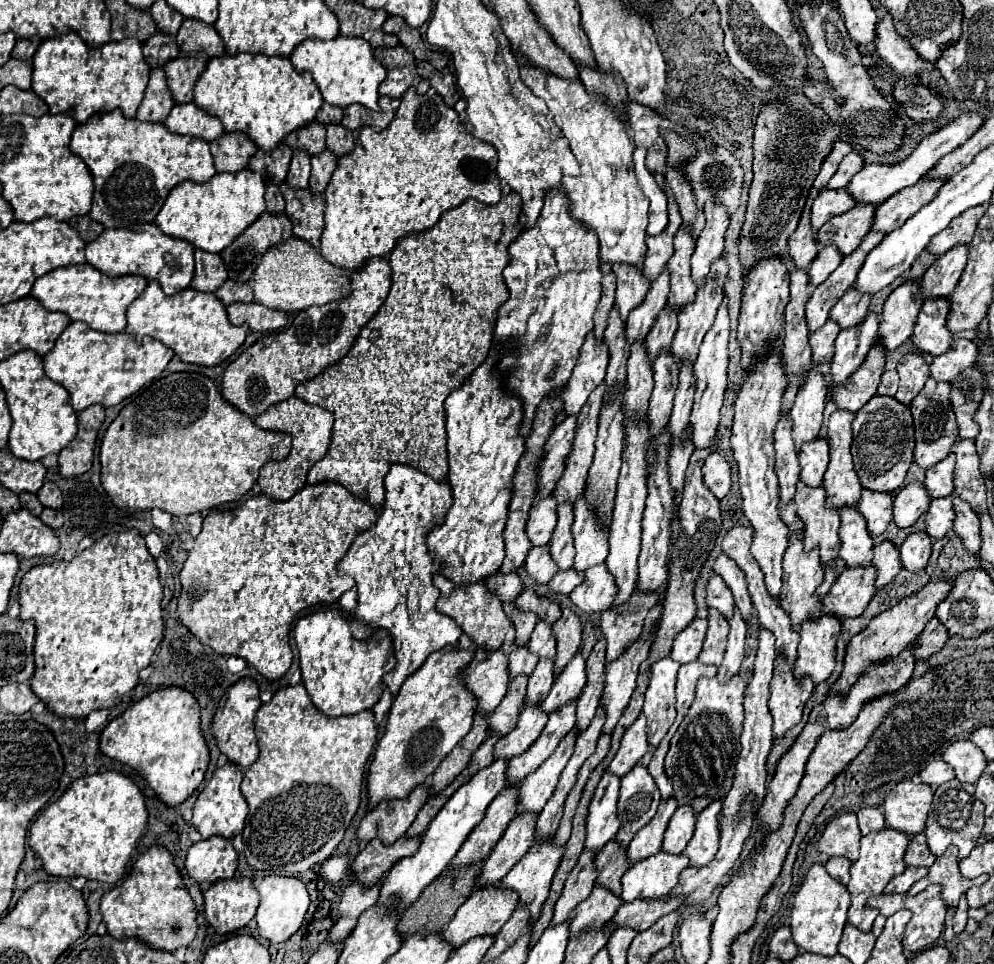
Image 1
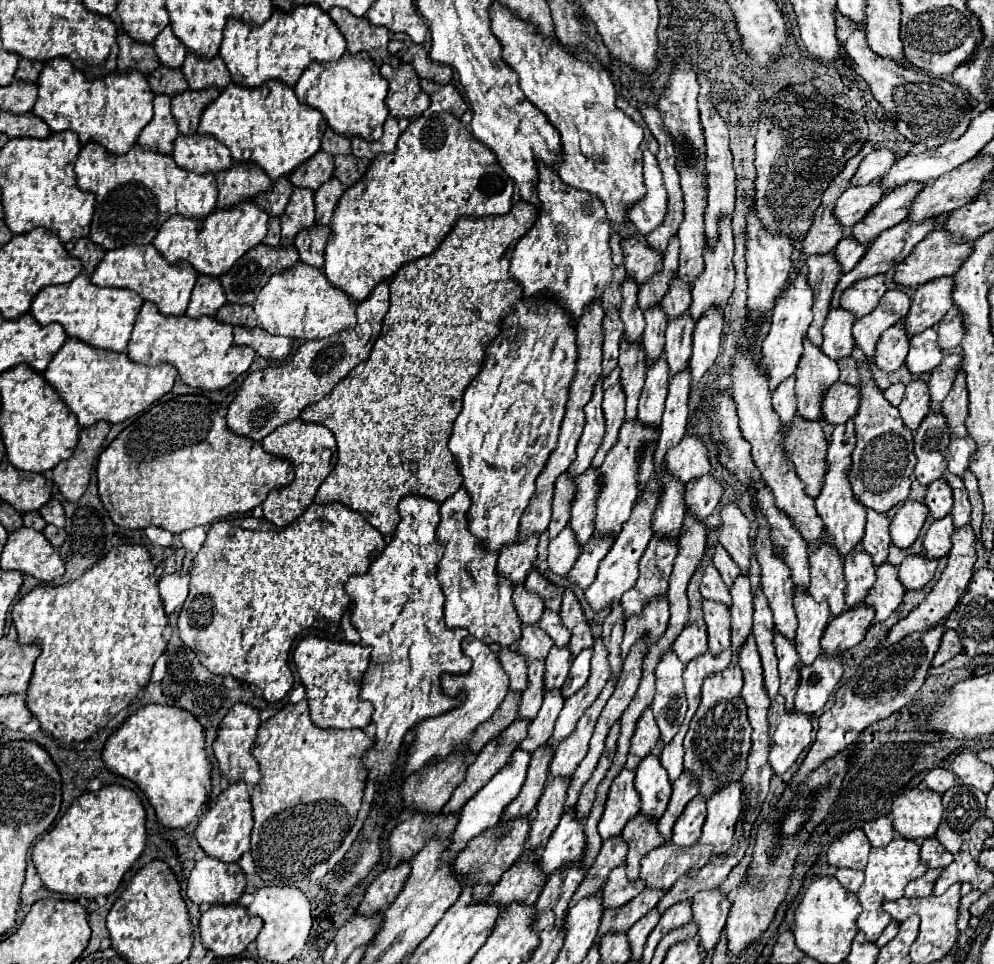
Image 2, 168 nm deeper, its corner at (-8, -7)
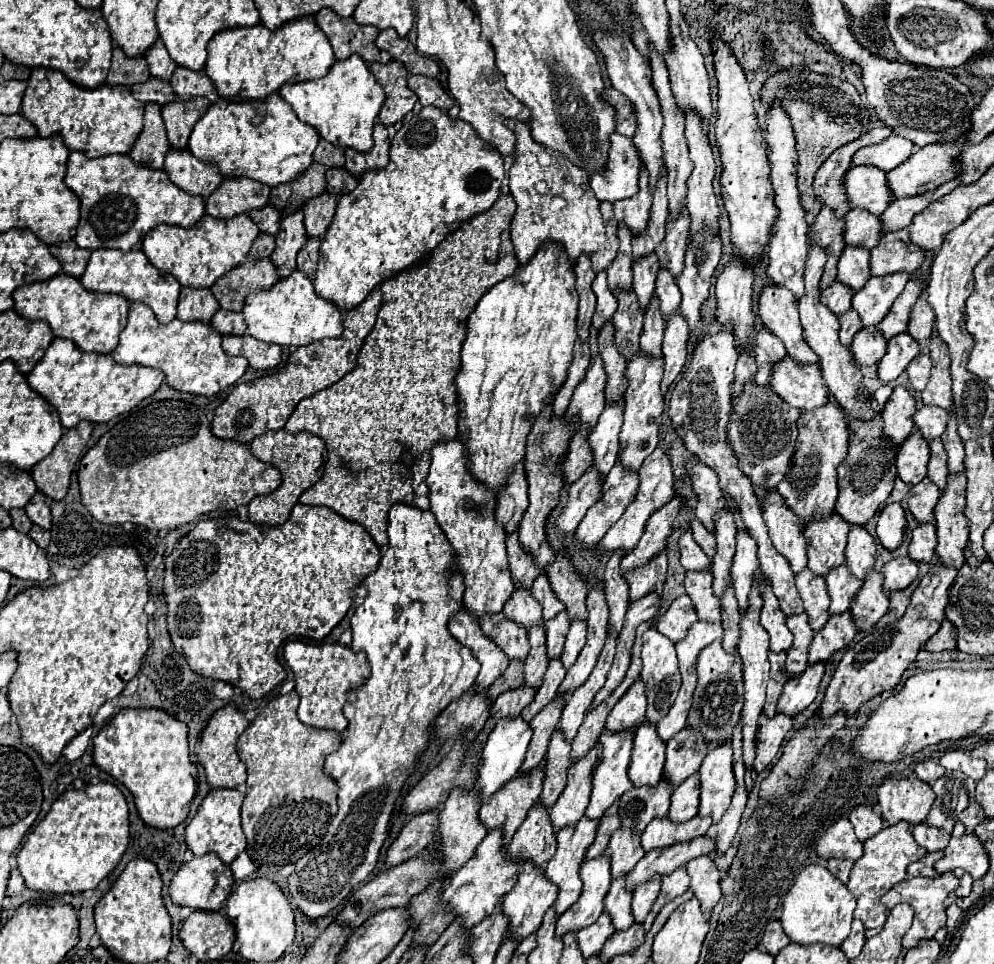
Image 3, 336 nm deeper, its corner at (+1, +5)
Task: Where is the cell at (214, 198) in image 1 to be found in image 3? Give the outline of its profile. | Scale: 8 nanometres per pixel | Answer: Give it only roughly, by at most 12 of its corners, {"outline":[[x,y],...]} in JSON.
{"outline":[[247,215],[157,225],[143,253],[181,287],[209,289],[245,263]]}

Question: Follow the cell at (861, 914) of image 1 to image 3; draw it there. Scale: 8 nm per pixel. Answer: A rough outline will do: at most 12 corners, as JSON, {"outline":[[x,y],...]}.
{"outline":[[909,823],[867,839],[847,889],[855,917],[883,927],[881,897],[927,849]]}

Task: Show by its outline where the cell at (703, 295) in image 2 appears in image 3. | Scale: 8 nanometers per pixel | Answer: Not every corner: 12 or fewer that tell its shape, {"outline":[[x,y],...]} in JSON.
{"outline":[[687,111],[693,171],[687,179],[691,231],[717,231],[715,161],[695,111]]}

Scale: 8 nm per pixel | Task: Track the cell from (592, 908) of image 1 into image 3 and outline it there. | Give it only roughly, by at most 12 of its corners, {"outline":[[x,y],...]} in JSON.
{"outline":[[635,831],[611,835],[613,877],[629,873],[645,855]]}

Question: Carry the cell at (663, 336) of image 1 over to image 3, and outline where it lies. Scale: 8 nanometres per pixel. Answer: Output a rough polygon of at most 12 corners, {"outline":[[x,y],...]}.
{"outline":[[687,207],[669,217],[665,239],[655,249],[673,277],[683,271],[689,219]]}

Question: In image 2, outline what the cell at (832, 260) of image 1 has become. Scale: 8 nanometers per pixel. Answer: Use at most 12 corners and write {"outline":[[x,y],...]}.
{"outline":[[844,235],[832,255],[842,273],[854,269],[866,245]]}

